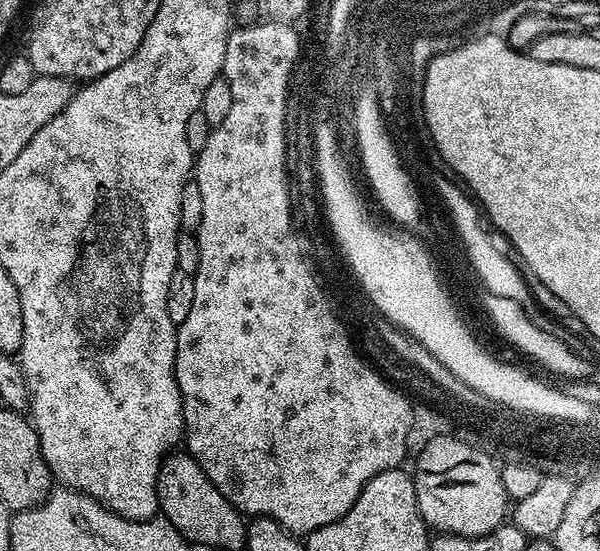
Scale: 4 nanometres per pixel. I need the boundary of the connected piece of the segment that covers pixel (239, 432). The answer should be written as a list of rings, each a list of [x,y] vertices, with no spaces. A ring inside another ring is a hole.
[[[268,18],[262,19],[262,21],[262,24],[249,24],[246,28],[234,27],[229,33],[229,37],[227,38],[227,54],[223,58],[221,71],[224,80],[231,86],[231,110],[227,113],[227,118],[223,118],[223,122],[215,125],[213,133],[207,138],[207,146],[203,146],[203,150],[196,153],[195,156],[195,179],[199,186],[199,194],[203,194],[203,218],[201,219],[201,225],[197,227],[195,233],[197,241],[199,242],[199,266],[197,267],[197,271],[192,273],[192,278],[195,282],[195,302],[191,305],[191,310],[188,312],[187,318],[183,318],[183,322],[177,325],[175,378],[179,386],[181,409],[183,410],[183,418],[185,419],[184,447],[187,449],[189,455],[195,458],[195,462],[199,462],[203,474],[207,474],[207,478],[211,478],[211,482],[217,487],[219,494],[223,494],[223,498],[227,498],[227,502],[235,505],[238,512],[244,514],[246,517],[256,518],[258,516],[266,516],[282,524],[282,526],[291,533],[308,534],[319,530],[323,526],[327,526],[331,522],[335,522],[339,518],[343,518],[343,514],[347,514],[347,510],[351,510],[351,506],[355,506],[355,498],[359,498],[363,486],[367,486],[367,482],[371,482],[371,478],[375,478],[375,474],[379,474],[383,470],[402,467],[402,465],[406,463],[404,461],[405,447],[409,444],[409,431],[413,428],[415,413],[408,397],[406,397],[400,389],[386,380],[381,372],[358,351],[355,347],[354,337],[350,334],[346,325],[336,318],[337,300],[335,300],[335,296],[337,296],[337,294],[335,294],[335,290],[333,290],[329,284],[323,282],[325,278],[319,274],[319,262],[317,262],[317,256],[315,256],[315,250],[317,250],[319,244],[311,246],[311,244],[313,244],[313,242],[311,242],[313,236],[315,236],[315,240],[319,240],[319,242],[321,242],[323,236],[325,236],[325,232],[319,234],[319,232],[311,232],[311,230],[315,230],[315,227],[326,224],[326,219],[295,220],[295,218],[291,218],[291,212],[285,212],[285,180],[282,180],[281,171],[281,104],[290,107],[289,88],[290,81],[293,79],[294,71],[298,67],[298,60],[300,58],[300,34],[292,23]]]

